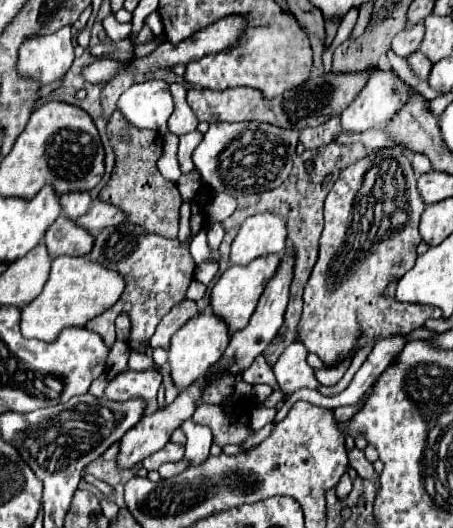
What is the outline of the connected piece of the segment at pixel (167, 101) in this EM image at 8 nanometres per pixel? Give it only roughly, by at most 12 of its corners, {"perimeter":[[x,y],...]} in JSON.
{"perimeter":[[135,83],[117,107],[131,125],[167,133],[169,83]]}

